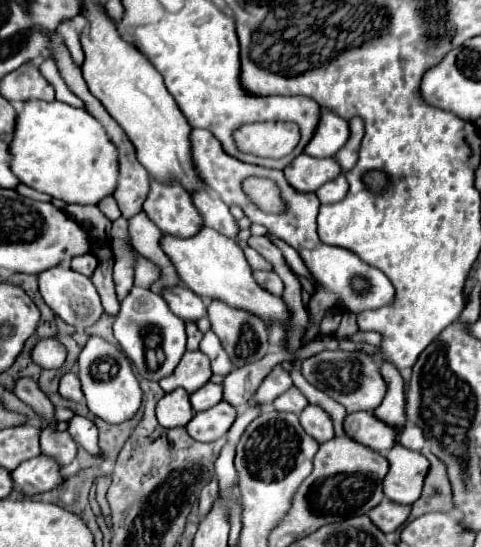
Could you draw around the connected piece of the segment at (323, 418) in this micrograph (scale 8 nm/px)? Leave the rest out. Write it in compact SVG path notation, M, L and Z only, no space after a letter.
M313 404L305 406L305 410L299 414L299 420L301 420L301 426L305 428L305 432L311 434L319 444L323 444L335 436L329 414L319 406L313 406Z

